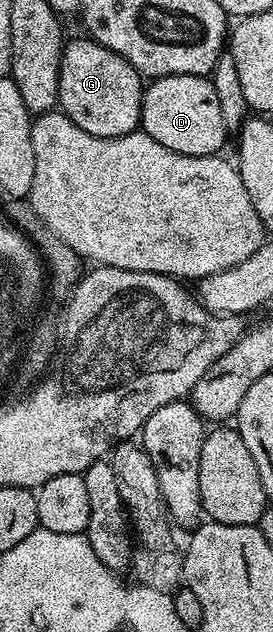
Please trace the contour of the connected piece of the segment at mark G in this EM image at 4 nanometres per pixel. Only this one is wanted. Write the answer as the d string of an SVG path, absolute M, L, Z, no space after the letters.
M89 36L74 38L62 47L58 69L58 106L84 132L97 138L133 134L142 121L144 78L124 56L101 46Z

